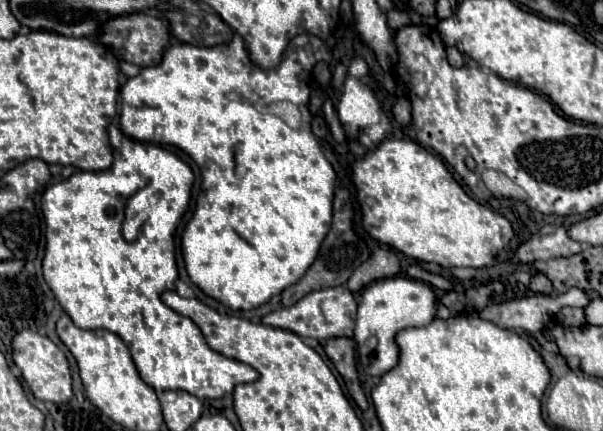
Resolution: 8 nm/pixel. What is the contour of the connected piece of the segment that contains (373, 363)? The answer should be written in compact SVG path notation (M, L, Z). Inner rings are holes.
M384 278L372 282L364 292L358 304L358 318L354 328L354 340L358 344L360 366L368 376L382 376L398 362L398 348L394 342L396 332L404 328L420 328L434 320L434 292L416 280L408 278Z

